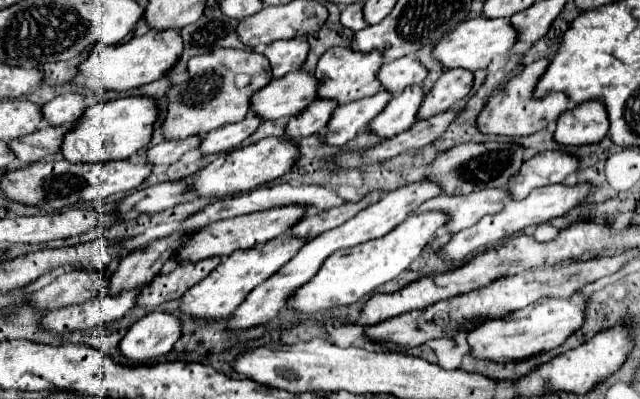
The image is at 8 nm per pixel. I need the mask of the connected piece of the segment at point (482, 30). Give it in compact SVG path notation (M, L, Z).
M480 16L474 20L460 22L460 26L456 26L452 32L444 34L444 38L434 46L432 58L448 70L464 68L464 70L476 72L476 70L486 68L494 56L508 54L514 44L516 44L516 30L512 28L512 24L508 20L504 20L504 18L492 20L492 18Z

